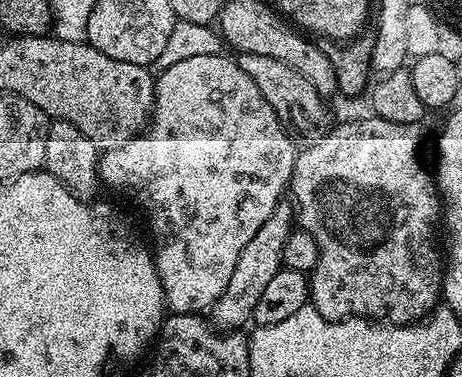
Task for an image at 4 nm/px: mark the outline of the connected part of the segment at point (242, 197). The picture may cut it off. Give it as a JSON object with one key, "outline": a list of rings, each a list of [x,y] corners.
{"outline":[[[225,54],[212,57],[188,57],[188,61],[179,61],[178,64],[172,65],[172,69],[161,71],[154,81],[154,109],[150,113],[148,126],[141,135],[129,139],[127,143],[116,149],[105,152],[98,160],[99,180],[105,186],[107,183],[114,191],[123,191],[128,198],[134,199],[135,205],[146,214],[146,219],[150,222],[150,231],[154,234],[152,254],[160,277],[160,285],[164,289],[166,306],[176,315],[197,315],[209,312],[220,297],[220,293],[228,289],[228,281],[232,281],[232,273],[236,273],[236,261],[240,261],[240,253],[244,253],[244,245],[248,245],[248,241],[256,237],[260,225],[268,221],[272,209],[276,209],[276,205],[283,202],[294,172],[295,140],[282,126],[276,113],[272,113],[272,105],[264,101],[264,96],[260,94],[260,89],[256,89],[252,77],[248,77],[248,73],[244,73],[244,69],[240,69],[240,65],[233,58],[226,58]]]}

